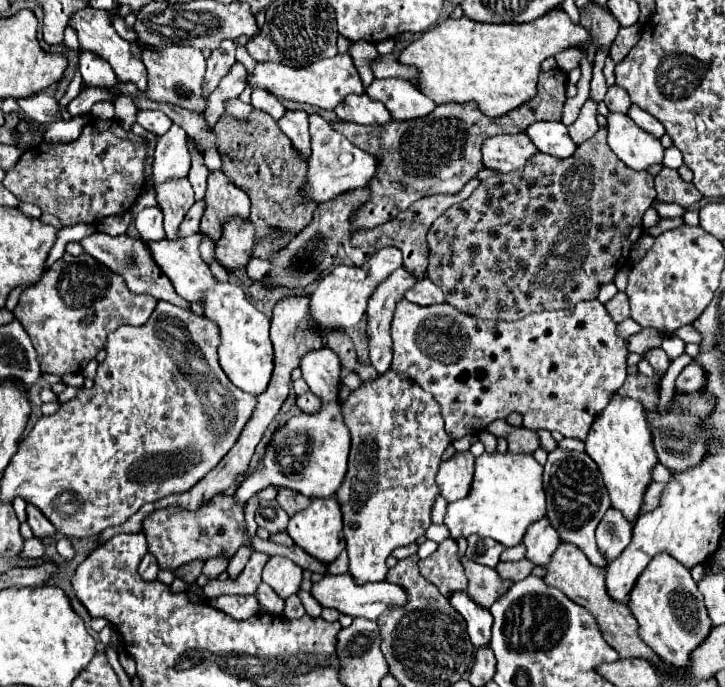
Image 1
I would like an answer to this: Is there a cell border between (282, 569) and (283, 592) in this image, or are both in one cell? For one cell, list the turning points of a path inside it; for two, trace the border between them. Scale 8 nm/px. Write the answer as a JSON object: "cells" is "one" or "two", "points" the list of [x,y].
{"cells":"one","points":[[287,578],[286,589]]}

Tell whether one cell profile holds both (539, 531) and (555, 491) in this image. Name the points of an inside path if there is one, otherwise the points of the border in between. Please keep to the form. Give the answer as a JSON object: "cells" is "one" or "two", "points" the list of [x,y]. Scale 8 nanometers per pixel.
{"cells":"two","points":[[547,517],[549,523],[552,525],[552,528],[554,528],[554,530],[556,530],[556,532],[558,533],[561,542]]}

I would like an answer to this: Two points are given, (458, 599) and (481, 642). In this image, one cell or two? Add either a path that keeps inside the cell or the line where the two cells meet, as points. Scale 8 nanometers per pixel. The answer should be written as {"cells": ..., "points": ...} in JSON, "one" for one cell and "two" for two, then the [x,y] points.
{"cells":"one","points":[[473,628]]}

